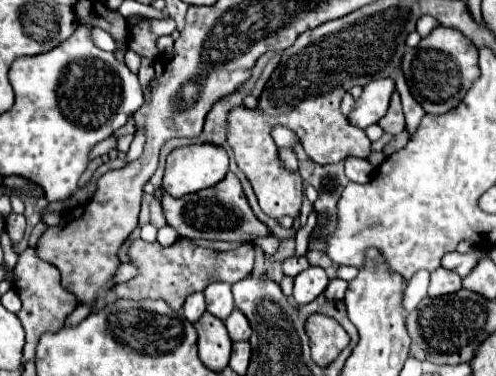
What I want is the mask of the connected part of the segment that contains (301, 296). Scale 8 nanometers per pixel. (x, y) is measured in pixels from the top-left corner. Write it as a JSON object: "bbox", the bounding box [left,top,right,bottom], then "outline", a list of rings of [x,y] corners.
{"bbox":[294,268,328,304],"outline":[[[308,268],[294,278],[294,300],[298,304],[308,304],[316,300],[328,286],[328,276],[322,268]]]}

